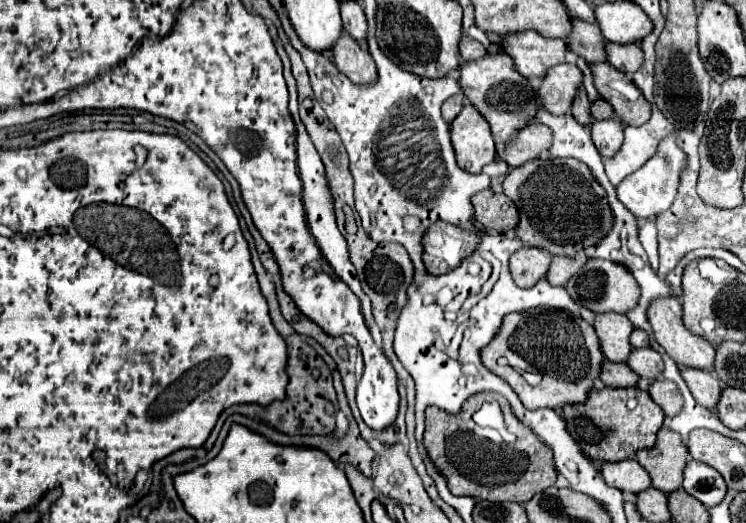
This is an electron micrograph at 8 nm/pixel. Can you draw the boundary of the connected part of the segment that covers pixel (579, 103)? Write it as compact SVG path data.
M580 87L578 95L576 95L576 99L574 99L572 113L574 113L574 119L576 119L580 125L590 125L590 123L592 123L592 115L590 115L590 101L588 101L588 97L586 97L584 87Z

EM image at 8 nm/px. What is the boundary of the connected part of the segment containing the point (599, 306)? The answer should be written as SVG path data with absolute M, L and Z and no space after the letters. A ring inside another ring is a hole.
M590 259L568 281L566 291L570 293L570 297L578 305L582 305L582 307L586 307L586 309L590 309L594 313L610 313L610 311L614 311L614 313L626 315L628 311L632 311L632 307L636 307L636 303L640 299L640 287L638 287L634 275L626 267L622 267L622 265L614 263L614 261L604 261L604 259Z

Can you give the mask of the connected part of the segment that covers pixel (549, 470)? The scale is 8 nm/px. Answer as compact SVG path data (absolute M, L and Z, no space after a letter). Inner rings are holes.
M478 393L470 397L462 411L458 415L448 415L440 411L438 407L426 409L426 431L424 431L424 447L434 461L436 469L448 479L448 487L454 495L460 493L472 493L470 497L486 499L492 503L502 501L514 501L514 503L526 503L536 493L548 489L556 483L558 471L552 463L552 449L546 443L540 443L536 439L534 431L526 425L522 425L516 415L512 415L512 409L508 401L498 393ZM496 399L506 413L506 423L510 431L518 437L512 445L506 445L498 431L494 429L482 429L474 423L472 415L474 411L486 401ZM508 449L512 453L508 455ZM508 455L508 457L504 457Z

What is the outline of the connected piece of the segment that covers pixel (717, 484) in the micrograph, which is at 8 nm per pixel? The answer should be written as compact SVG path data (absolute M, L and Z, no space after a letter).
M688 461L684 469L684 489L706 507L718 505L728 491L722 475L700 461Z

